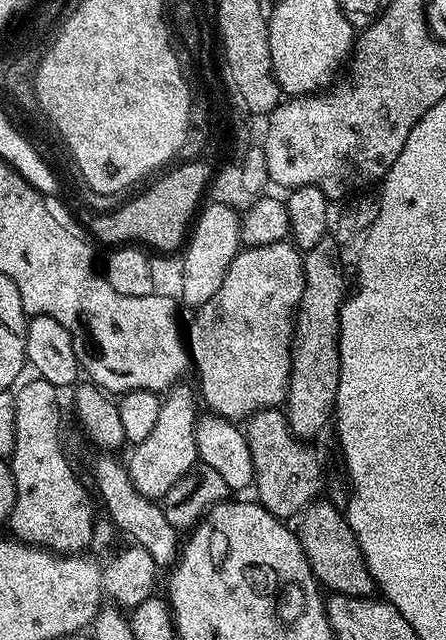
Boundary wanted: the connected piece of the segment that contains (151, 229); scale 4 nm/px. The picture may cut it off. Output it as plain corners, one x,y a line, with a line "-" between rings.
194,162
191,167
181,169
178,177
166,179
166,183
157,189
150,184
146,185
142,194
135,195
118,210
113,210
110,214
95,215
87,222
88,233
98,243
106,242
109,248
136,244
153,252
180,251
186,245
191,227
199,213
201,197
205,198
209,189
210,182
206,179
205,166

